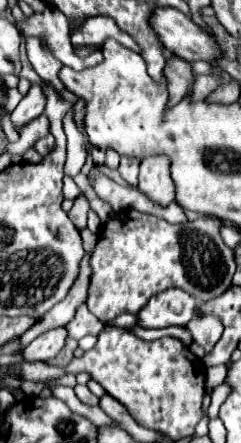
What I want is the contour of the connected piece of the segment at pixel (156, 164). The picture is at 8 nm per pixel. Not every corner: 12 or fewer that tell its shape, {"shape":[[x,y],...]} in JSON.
{"shape":[[166,155],[140,163],[138,189],[160,205],[174,201]]}

